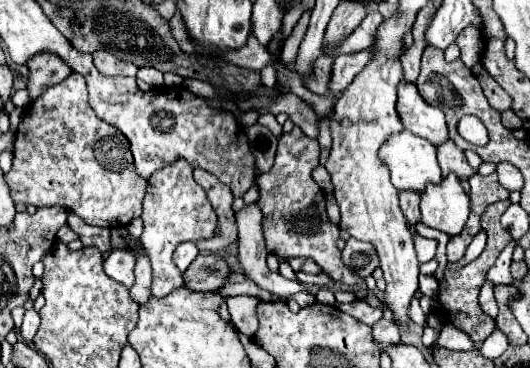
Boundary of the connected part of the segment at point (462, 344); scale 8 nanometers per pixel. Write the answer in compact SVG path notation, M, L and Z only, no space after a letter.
M445 322L443 330L439 334L437 346L439 348L447 348L447 350L461 350L461 352L465 352L465 350L471 350L473 348L473 342L471 340L473 338L467 332L459 330L451 322Z

